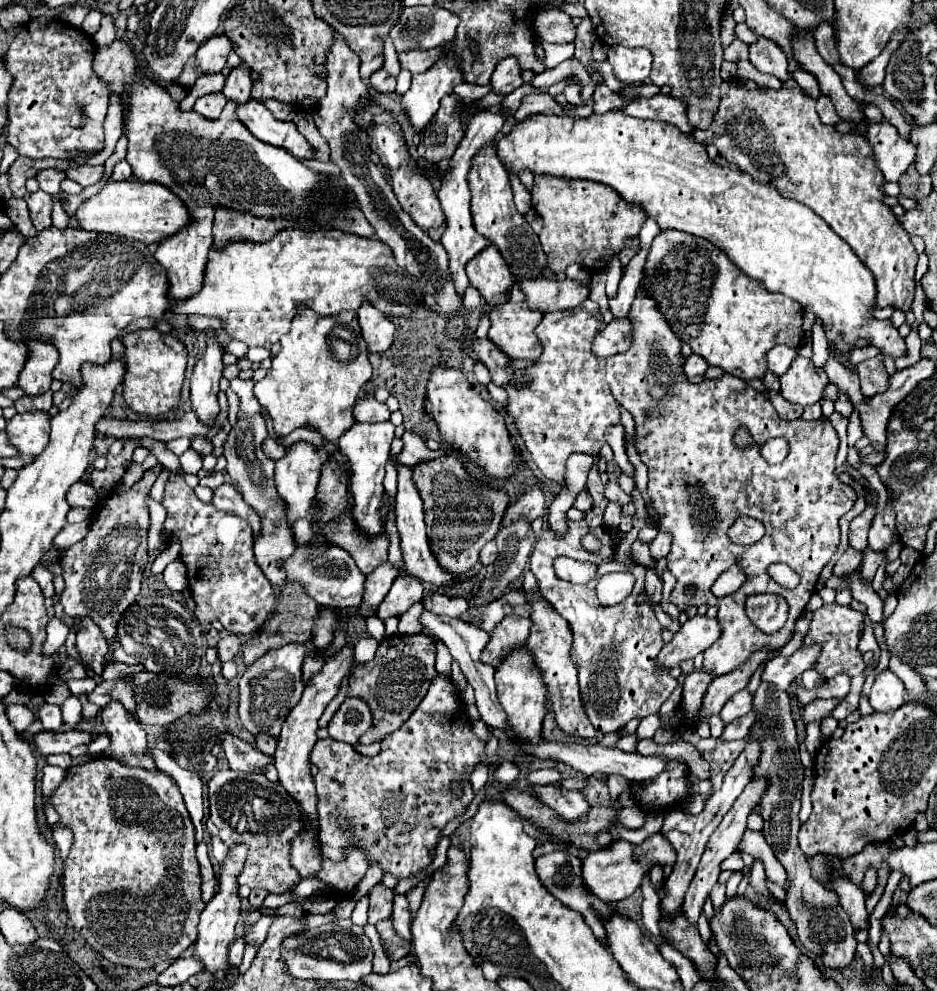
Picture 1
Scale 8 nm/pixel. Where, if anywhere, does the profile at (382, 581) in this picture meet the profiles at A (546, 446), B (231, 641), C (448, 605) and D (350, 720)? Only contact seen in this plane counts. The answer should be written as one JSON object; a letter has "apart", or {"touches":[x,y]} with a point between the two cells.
{"A":"apart","B":"apart","C":"apart","D":"apart"}

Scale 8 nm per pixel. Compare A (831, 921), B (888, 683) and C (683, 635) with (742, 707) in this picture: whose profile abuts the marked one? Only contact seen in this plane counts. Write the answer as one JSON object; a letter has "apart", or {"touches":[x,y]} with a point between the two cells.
{"A":{"touches":[752,702]},"B":"apart","C":"apart"}

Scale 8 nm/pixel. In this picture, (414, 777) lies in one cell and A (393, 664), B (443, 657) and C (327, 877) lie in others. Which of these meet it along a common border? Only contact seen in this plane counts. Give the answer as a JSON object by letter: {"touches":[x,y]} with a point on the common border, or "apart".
{"A":{"touches":[413,710]},"B":{"touches":[444,675]},"C":{"touches":[342,851]}}

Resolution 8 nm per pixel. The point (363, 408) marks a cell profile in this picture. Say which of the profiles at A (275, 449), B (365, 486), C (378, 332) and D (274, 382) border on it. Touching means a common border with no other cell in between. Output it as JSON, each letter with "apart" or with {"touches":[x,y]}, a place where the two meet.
{"A":"apart","B":{"touches":[372,422]},"C":"apart","D":{"touches":[352,409]}}

